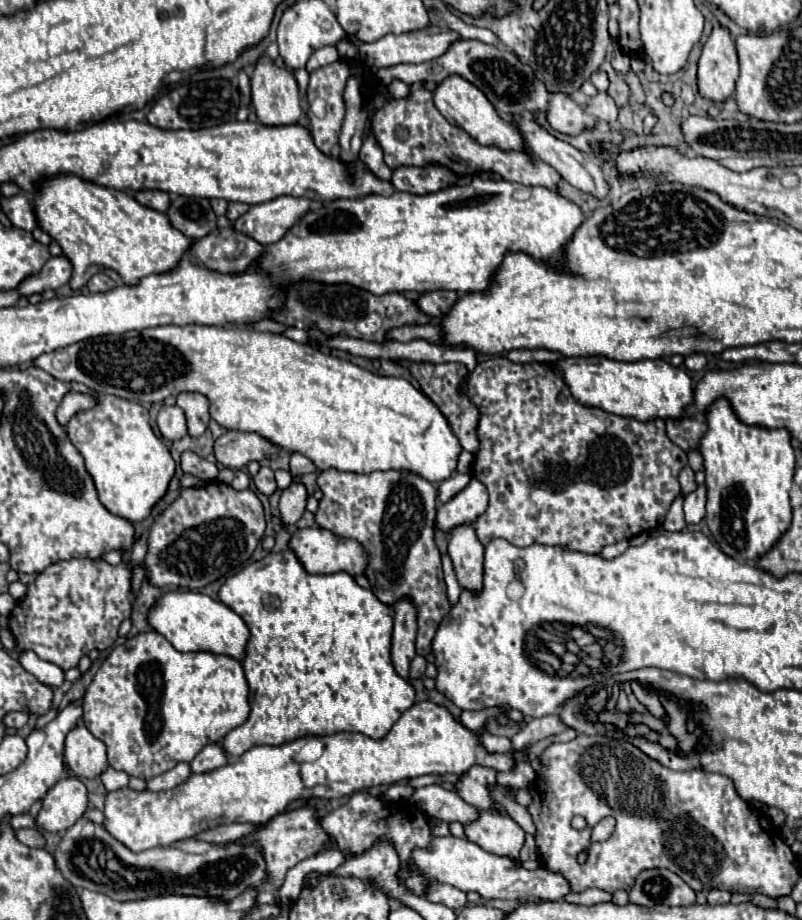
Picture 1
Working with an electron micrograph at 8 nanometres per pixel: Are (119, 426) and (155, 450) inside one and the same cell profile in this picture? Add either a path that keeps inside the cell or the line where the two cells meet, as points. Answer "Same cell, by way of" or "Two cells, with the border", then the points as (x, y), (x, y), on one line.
Same cell, by way of (139, 437)

